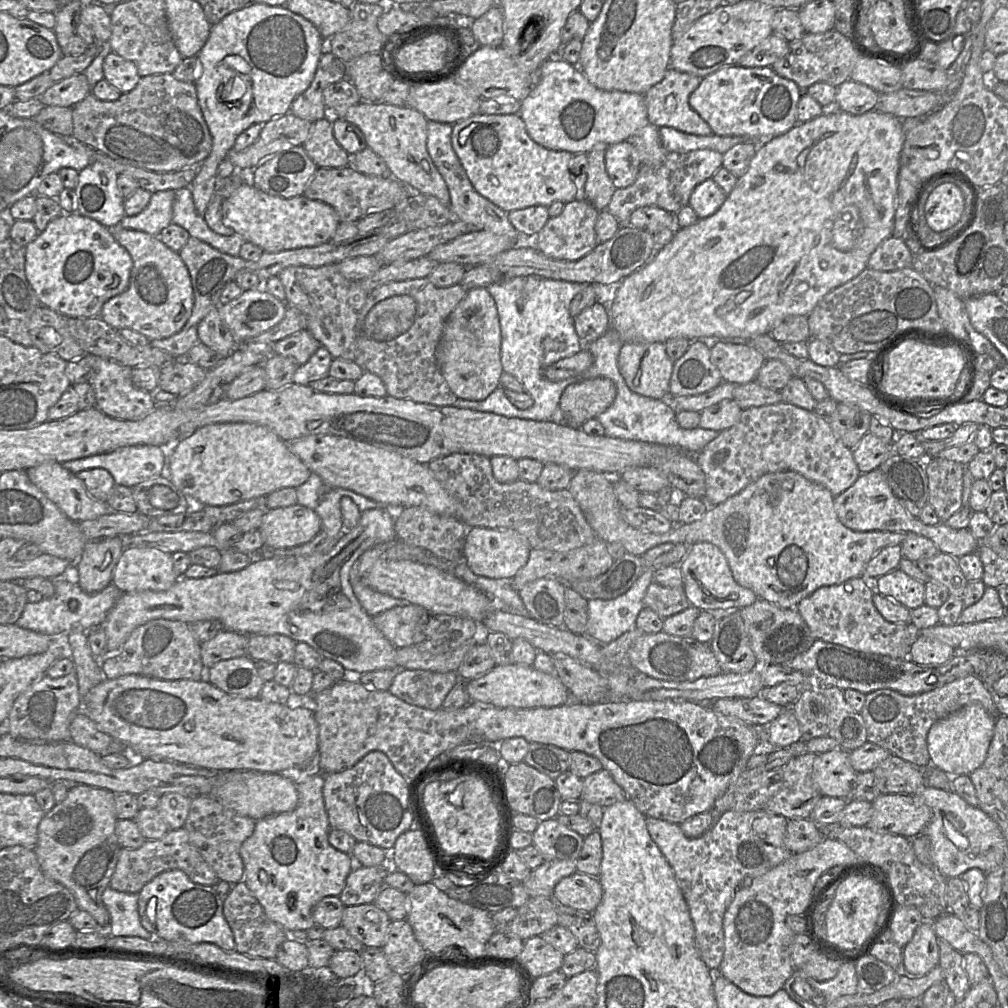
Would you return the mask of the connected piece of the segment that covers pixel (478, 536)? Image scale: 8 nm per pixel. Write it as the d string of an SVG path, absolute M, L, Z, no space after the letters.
M474 527L467 529L463 561L476 575L511 580L528 562L531 549L527 538L514 530Z

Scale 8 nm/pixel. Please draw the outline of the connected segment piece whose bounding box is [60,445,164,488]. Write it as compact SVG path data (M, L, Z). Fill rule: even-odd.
M135 445L60 464L73 474L86 469L103 468L112 475L116 484L133 488L161 475L164 454L159 446Z

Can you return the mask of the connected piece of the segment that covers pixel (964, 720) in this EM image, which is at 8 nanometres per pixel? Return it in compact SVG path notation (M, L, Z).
M978 702L969 703L937 720L929 729L926 739L931 765L951 777L972 773L985 761L995 721L996 717Z

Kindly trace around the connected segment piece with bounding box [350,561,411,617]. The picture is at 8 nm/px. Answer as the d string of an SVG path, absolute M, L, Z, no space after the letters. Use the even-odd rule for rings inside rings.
M356 561L350 573L350 582L353 587L355 596L357 597L364 610L371 617L381 614L394 607L411 604L405 600L394 598L366 586L360 578L361 575L358 575L357 573Z

